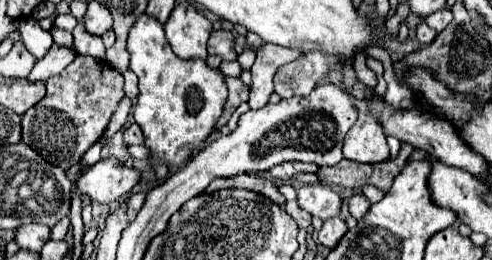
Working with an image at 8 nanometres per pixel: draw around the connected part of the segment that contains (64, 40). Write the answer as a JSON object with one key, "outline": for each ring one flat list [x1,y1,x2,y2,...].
{"outline":[[52,27,50,33,52,33,56,45,60,45,60,47,68,47,68,49,74,49,72,33,68,33,68,31,64,31,64,29,56,29,56,27]]}

